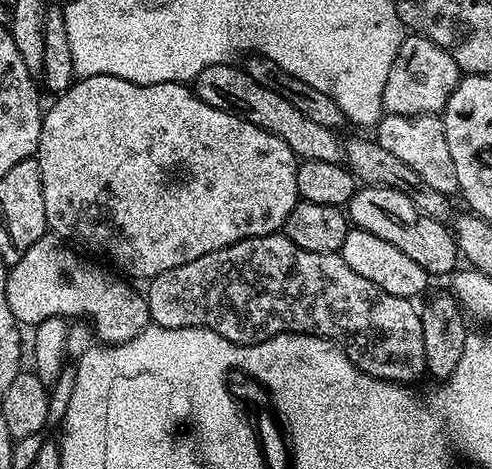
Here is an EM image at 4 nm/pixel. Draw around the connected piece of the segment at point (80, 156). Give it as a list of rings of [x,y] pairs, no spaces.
[[[90,76],[73,81],[72,85],[57,98],[60,99],[49,110],[47,107],[43,111],[44,123],[40,133],[40,146],[34,155],[42,172],[42,200],[46,200],[48,229],[77,247],[85,246],[86,249],[101,254],[105,258],[105,263],[111,264],[129,279],[151,280],[162,272],[170,272],[170,268],[178,268],[178,264],[190,264],[190,260],[198,260],[198,256],[218,252],[218,248],[233,246],[235,242],[247,238],[261,238],[283,231],[286,216],[290,216],[300,198],[296,179],[296,153],[277,134],[271,134],[269,130],[250,124],[245,118],[231,114],[229,110],[219,110],[206,104],[187,85],[167,82],[139,86],[118,76]]]

